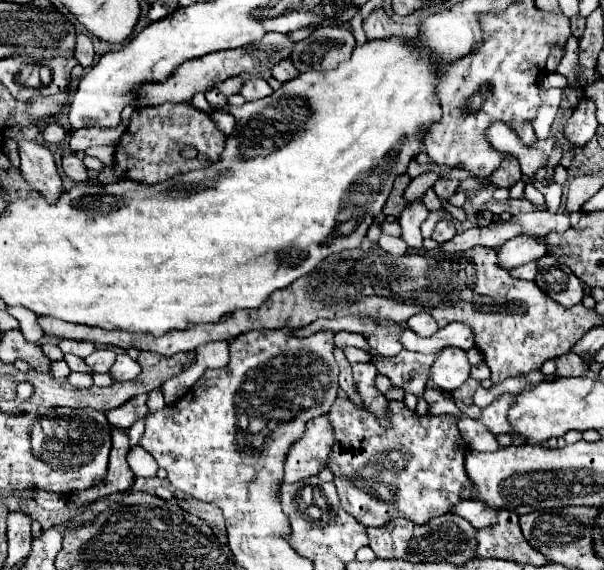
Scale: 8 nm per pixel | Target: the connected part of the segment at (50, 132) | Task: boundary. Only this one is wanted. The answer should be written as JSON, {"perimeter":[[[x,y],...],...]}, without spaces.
{"perimeter":[[[54,120],[54,122],[48,122],[48,126],[44,128],[42,136],[44,136],[44,140],[48,144],[58,144],[58,142],[62,142],[66,138],[66,130]]]}

